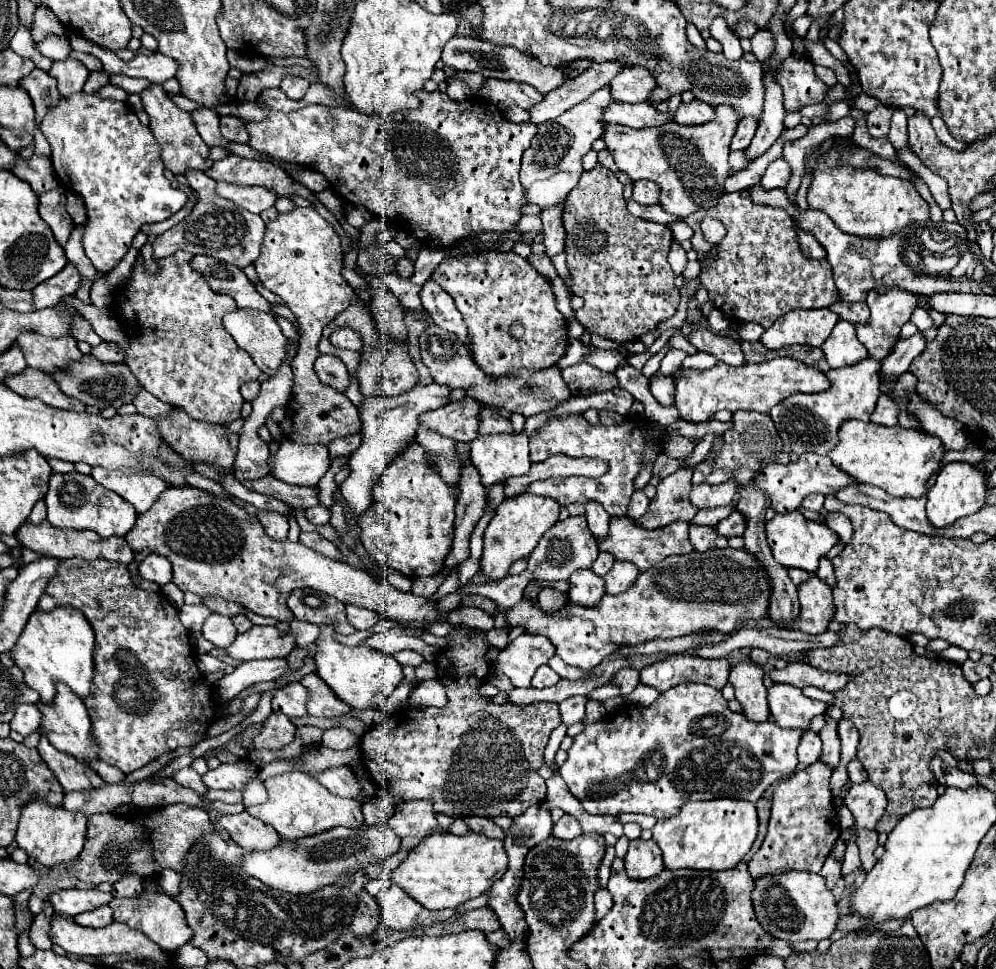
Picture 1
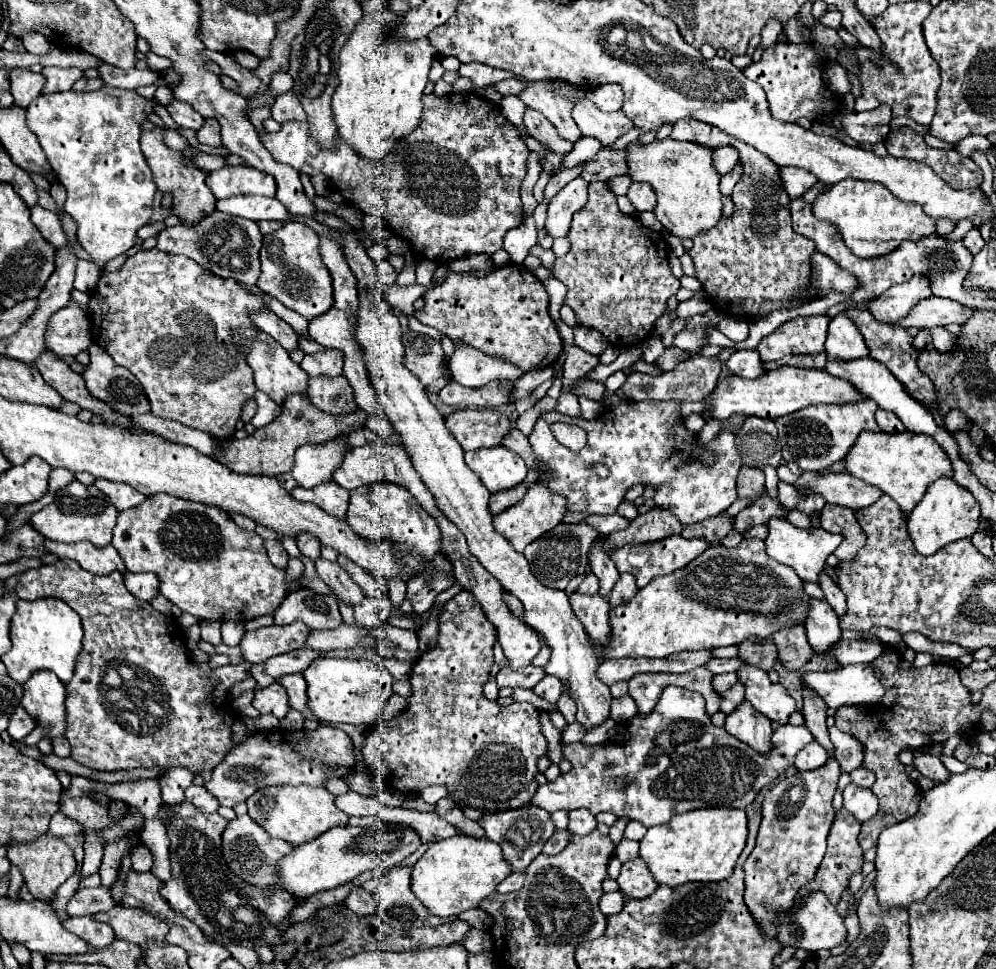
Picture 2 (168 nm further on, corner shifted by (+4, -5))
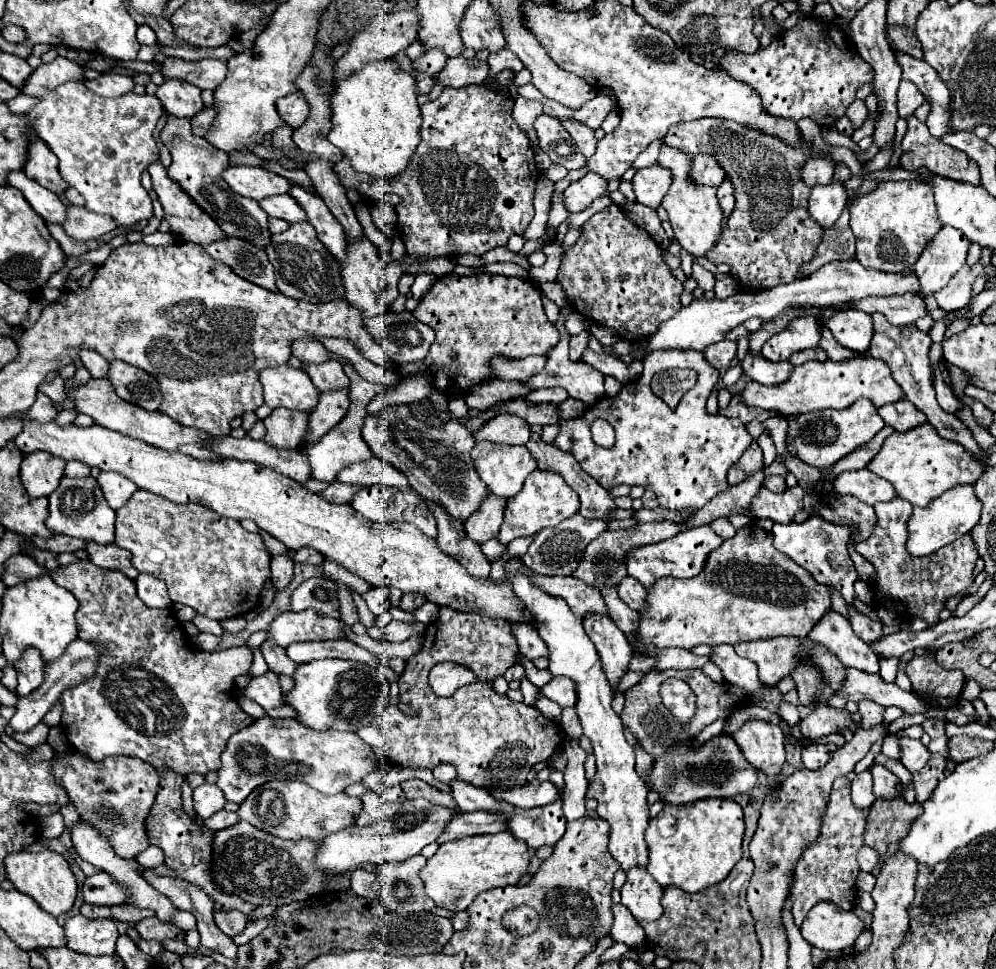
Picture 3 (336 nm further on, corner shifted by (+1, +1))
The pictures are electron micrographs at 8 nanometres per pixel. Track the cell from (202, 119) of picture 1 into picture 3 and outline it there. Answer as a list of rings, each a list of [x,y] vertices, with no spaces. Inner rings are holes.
[[[164,80],[164,84],[156,88],[154,96],[160,98],[168,114],[190,118],[204,108],[200,92],[200,88],[196,88],[194,84],[184,84],[184,80]]]

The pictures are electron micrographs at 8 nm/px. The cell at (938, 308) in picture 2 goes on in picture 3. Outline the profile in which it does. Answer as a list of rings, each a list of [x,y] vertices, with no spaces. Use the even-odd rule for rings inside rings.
[[[902,294],[902,296],[884,296],[884,298],[864,298],[860,302],[848,304],[850,308],[862,310],[866,314],[880,312],[884,314],[890,324],[894,326],[904,326],[904,324],[914,324],[920,320],[924,314],[928,314],[924,298],[918,294]]]

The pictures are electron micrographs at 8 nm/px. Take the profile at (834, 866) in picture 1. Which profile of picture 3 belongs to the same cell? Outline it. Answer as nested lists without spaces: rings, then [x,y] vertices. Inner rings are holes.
[[[844,776],[832,784],[828,798],[828,808],[824,810],[824,820],[820,828],[820,840],[804,848],[796,870],[794,870],[794,888],[792,888],[792,914],[796,926],[800,926],[814,904],[820,900],[832,902],[842,910],[852,910],[856,900],[856,876],[860,872],[856,854],[864,846],[864,830],[868,822],[868,810],[860,810],[850,800],[850,780]]]

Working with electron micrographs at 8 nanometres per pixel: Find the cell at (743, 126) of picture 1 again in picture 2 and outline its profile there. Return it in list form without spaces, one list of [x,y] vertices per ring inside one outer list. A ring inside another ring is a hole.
[[[719,146],[713,150],[713,164],[719,174],[727,174],[739,160],[739,154],[733,146]]]

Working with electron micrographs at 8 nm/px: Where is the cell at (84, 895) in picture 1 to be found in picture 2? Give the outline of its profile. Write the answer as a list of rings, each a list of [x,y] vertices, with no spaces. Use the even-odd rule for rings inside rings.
[[[83,888],[77,890],[71,900],[67,902],[67,916],[87,916],[97,914],[103,910],[109,910],[115,906],[115,900],[111,898],[109,888]]]

